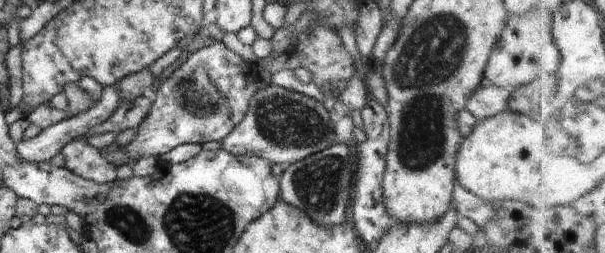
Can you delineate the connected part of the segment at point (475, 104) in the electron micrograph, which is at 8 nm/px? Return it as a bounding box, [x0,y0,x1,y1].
[466,86,510,122]

